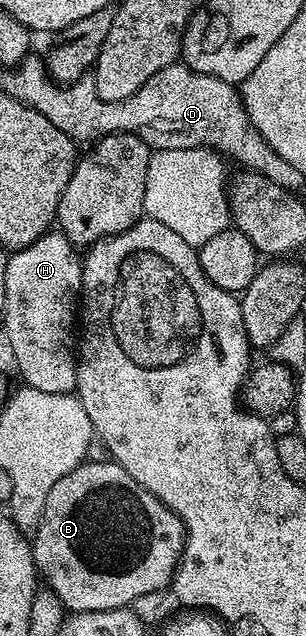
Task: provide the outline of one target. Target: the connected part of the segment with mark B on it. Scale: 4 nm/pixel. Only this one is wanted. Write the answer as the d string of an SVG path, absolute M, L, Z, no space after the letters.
M87 460L72 472L68 472L68 476L64 476L64 480L56 480L52 492L48 492L48 504L44 504L44 516L32 535L35 568L44 579L45 585L60 599L67 611L76 614L93 610L121 610L129 607L138 596L169 587L174 581L174 571L177 570L178 562L182 558L184 543L186 543L186 530L182 526L182 519L178 517L177 512L168 509L159 498L152 496L152 492L148 492L148 488L136 484L136 480L132 480L132 476L128 476L128 472L124 472L122 465L113 460Z

